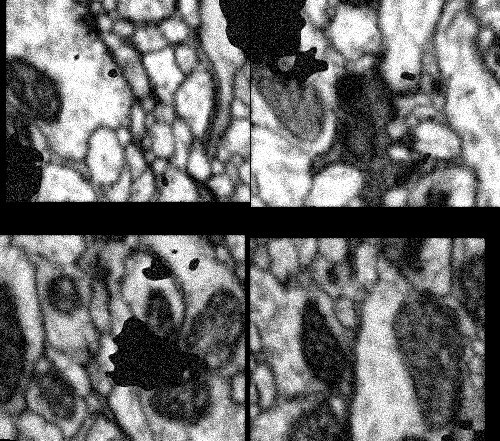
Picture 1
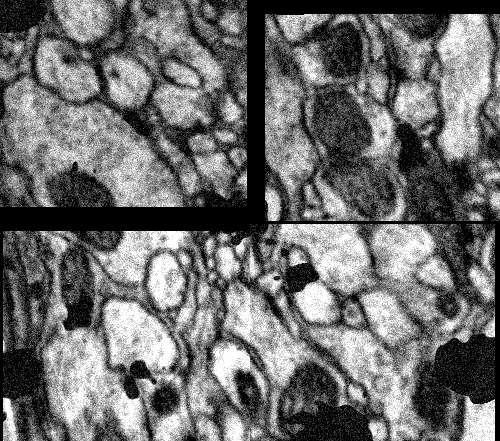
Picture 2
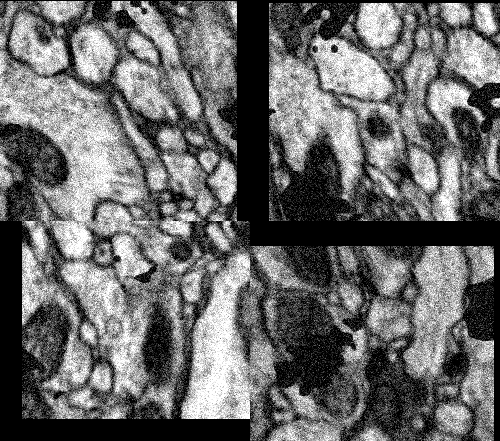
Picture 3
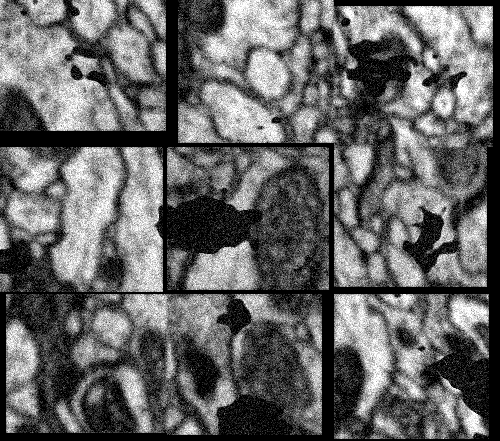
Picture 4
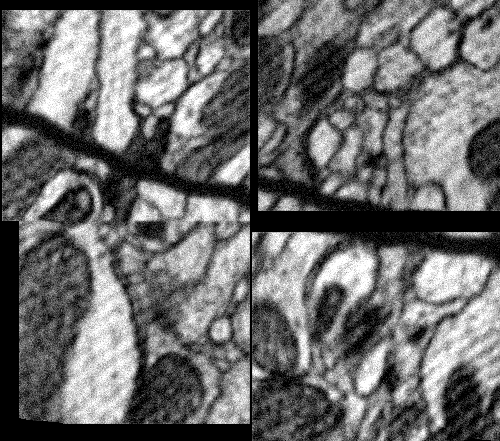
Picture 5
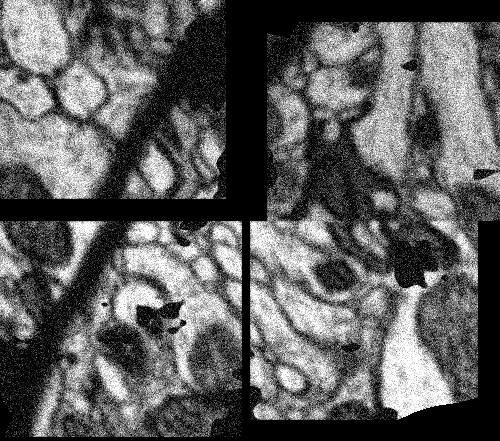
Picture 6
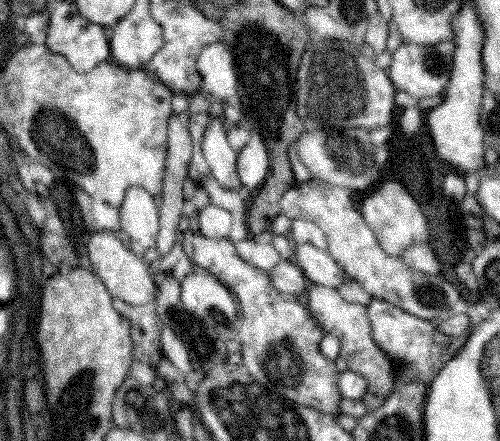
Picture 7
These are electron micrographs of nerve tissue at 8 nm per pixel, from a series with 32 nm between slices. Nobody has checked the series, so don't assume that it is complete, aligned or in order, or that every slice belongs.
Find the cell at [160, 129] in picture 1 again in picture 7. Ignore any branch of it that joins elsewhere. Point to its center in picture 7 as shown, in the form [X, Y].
[214, 223]

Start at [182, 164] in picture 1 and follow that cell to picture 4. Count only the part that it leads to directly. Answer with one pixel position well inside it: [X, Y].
[340, 177]

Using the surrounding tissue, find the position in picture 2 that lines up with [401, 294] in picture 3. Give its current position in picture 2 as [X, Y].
[426, 73]

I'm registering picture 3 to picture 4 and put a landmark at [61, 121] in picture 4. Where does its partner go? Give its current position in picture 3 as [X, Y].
[76, 148]

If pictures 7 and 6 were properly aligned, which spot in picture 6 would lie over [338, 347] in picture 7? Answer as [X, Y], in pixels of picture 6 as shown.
[258, 333]

